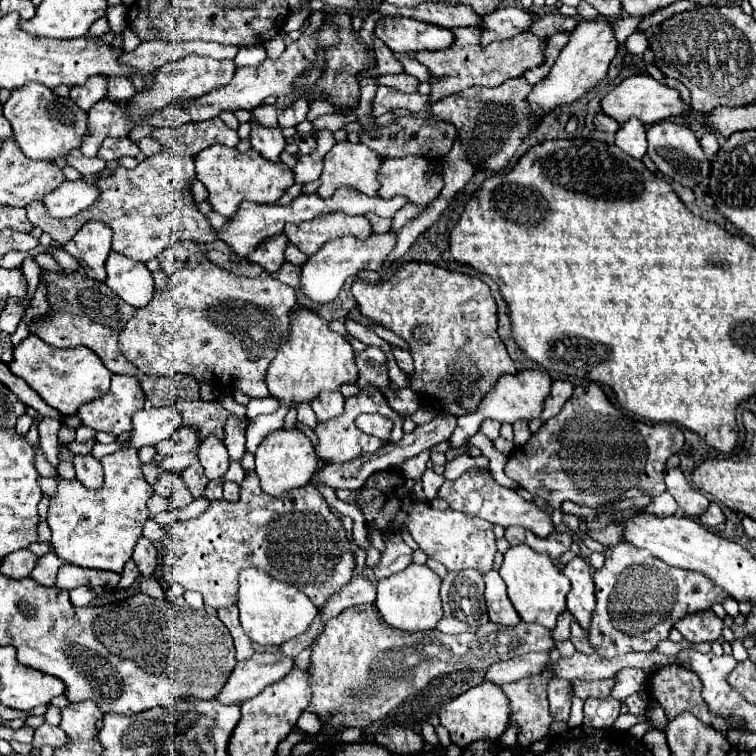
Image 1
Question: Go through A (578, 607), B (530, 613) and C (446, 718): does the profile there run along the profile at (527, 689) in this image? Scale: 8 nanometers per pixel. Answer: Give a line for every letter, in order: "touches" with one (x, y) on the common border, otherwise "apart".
A: apart
B: apart
C: touches (508, 703)

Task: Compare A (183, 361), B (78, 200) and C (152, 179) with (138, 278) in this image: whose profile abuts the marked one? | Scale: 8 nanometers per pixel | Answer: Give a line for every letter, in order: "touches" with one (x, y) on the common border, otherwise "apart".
A: touches (148, 301)
B: apart
C: touches (128, 257)

